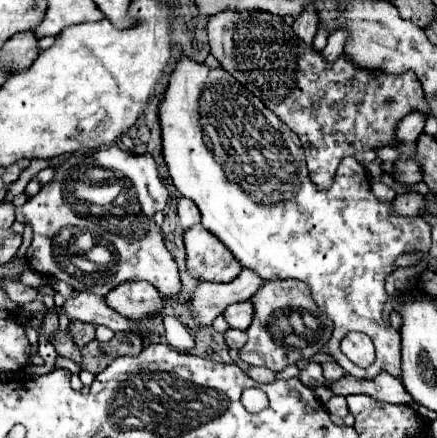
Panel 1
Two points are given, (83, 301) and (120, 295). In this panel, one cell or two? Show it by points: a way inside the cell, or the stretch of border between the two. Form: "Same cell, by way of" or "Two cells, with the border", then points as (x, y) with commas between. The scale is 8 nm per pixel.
Two cells, with the border (104, 297), (109, 308), (131, 320)

